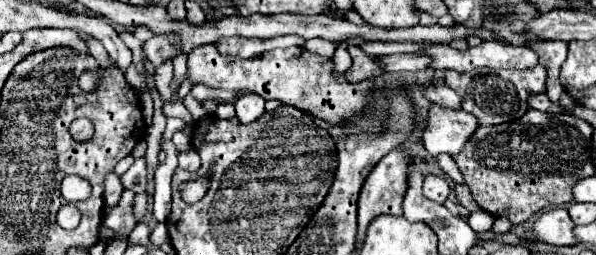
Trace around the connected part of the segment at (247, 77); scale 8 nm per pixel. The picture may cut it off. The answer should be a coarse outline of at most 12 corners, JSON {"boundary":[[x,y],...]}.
{"boundary":[[303,47],[255,59],[187,55],[187,79],[309,111],[329,123],[361,113],[373,83],[333,79]]}

